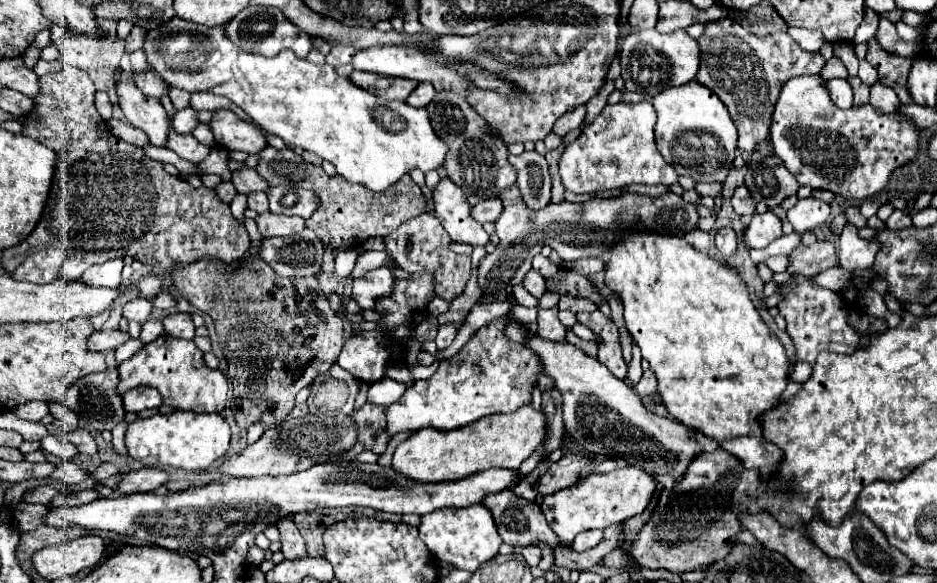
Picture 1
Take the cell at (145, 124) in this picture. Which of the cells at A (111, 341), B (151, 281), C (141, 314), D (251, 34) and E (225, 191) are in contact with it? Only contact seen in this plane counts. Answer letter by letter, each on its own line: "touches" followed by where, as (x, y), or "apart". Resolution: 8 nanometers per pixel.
A: apart
B: apart
C: apart
D: apart
E: apart

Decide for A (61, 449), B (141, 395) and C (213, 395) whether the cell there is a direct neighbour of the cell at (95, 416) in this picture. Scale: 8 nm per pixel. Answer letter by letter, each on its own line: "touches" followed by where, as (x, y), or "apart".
A: apart
B: touches (123, 404)
C: touches (118, 382)

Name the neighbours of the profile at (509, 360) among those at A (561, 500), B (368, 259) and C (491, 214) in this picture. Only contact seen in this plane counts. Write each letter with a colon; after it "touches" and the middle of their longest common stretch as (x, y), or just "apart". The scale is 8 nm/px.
A: apart
B: apart
C: apart

